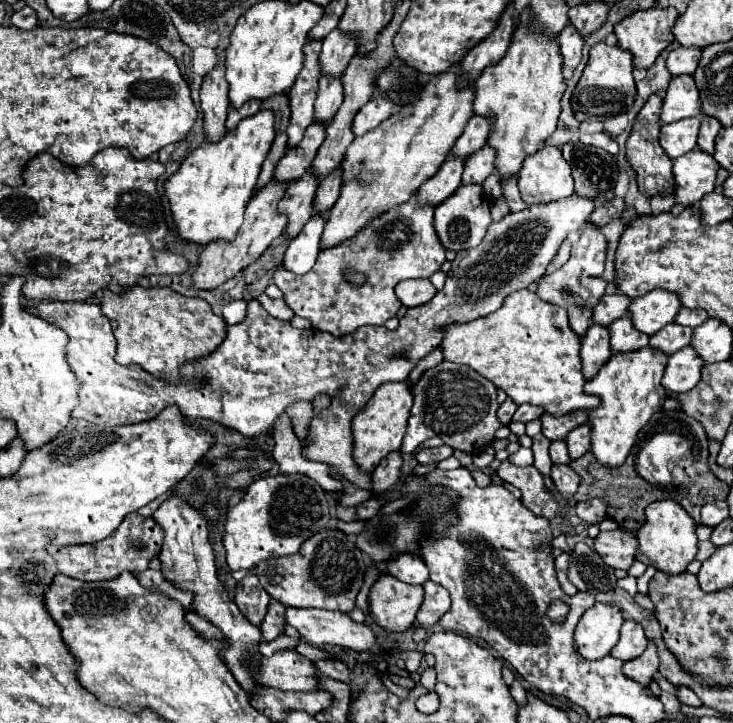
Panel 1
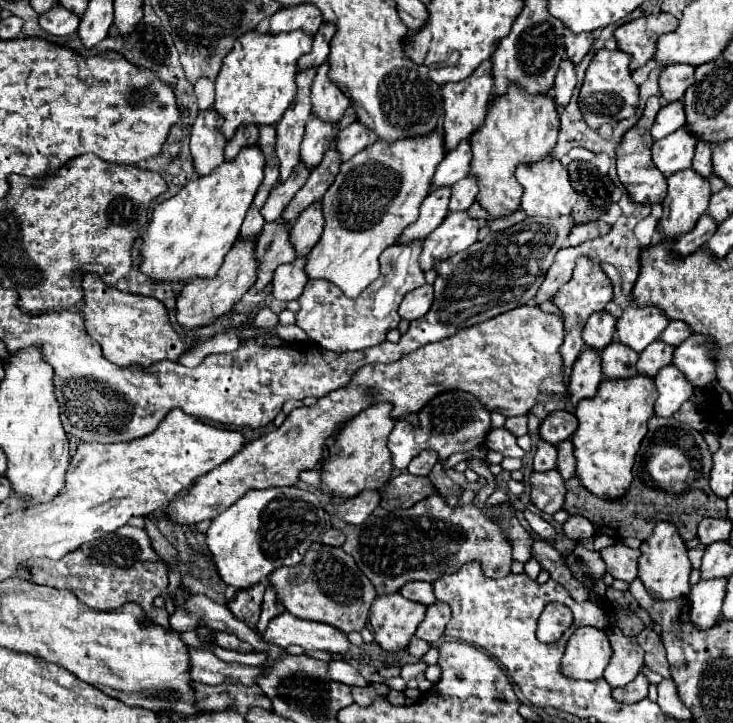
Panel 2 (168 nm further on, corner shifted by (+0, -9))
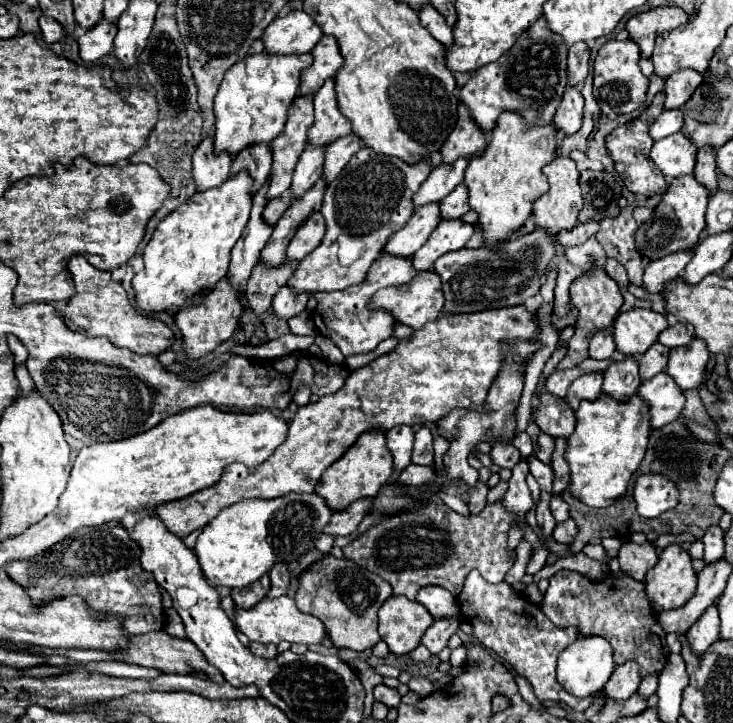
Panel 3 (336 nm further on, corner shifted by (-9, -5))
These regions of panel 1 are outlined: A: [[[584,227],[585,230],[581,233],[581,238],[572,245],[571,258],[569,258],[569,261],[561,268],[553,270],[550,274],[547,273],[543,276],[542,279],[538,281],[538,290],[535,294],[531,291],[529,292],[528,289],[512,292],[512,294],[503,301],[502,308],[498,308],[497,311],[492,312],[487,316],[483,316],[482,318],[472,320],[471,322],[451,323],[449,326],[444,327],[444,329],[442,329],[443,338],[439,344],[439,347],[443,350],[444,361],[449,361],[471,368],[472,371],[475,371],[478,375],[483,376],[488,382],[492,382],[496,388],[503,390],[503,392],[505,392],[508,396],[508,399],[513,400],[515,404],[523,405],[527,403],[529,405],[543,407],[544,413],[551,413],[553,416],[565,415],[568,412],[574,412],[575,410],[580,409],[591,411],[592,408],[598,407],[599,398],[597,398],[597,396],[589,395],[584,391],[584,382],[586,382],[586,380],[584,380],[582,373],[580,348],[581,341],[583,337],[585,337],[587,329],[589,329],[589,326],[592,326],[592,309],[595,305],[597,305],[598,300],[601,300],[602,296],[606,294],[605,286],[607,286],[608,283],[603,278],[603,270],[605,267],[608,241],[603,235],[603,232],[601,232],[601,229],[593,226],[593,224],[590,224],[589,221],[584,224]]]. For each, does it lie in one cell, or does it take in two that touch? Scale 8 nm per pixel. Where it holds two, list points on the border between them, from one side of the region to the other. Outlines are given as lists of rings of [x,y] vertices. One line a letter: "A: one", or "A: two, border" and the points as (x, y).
A: two, border (535, 293), (546, 301), (562, 307), (567, 314), (568, 326), (581, 339)

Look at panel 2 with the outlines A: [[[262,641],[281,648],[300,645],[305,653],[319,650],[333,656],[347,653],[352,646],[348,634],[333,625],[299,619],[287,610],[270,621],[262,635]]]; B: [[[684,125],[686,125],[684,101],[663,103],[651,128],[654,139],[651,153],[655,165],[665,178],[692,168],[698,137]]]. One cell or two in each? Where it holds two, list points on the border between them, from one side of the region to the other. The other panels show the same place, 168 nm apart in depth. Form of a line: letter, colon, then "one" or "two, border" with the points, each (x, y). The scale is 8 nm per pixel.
A: one
B: two, border (683, 126), (668, 134), (654, 140)

